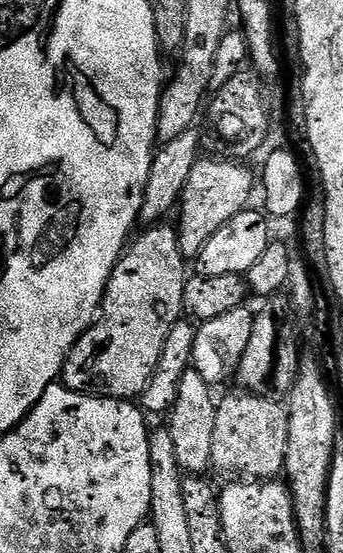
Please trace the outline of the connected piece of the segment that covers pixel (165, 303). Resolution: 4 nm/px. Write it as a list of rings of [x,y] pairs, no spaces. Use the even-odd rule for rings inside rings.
[[[167,225],[148,226],[146,228],[147,232],[145,232],[139,240],[136,238],[134,242],[126,248],[125,253],[119,256],[119,264],[113,269],[113,273],[107,282],[107,288],[103,291],[103,305],[99,308],[99,313],[95,322],[84,331],[83,336],[73,345],[69,357],[65,361],[63,374],[61,376],[61,382],[64,387],[69,388],[71,391],[79,391],[82,395],[97,395],[109,399],[135,401],[138,400],[139,396],[143,394],[143,390],[149,385],[149,381],[157,369],[157,361],[161,361],[161,349],[165,349],[165,337],[169,337],[169,329],[173,329],[173,325],[180,322],[181,316],[184,314],[183,290],[189,278],[188,272],[183,272],[185,260],[183,254],[179,252],[178,230],[176,230],[174,226],[163,226]]]

